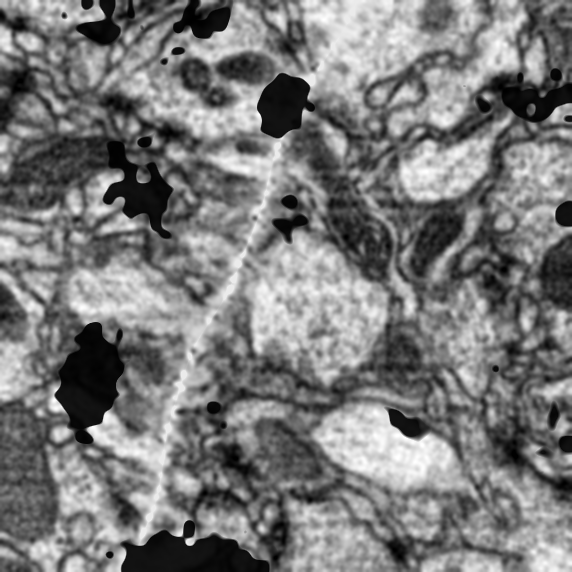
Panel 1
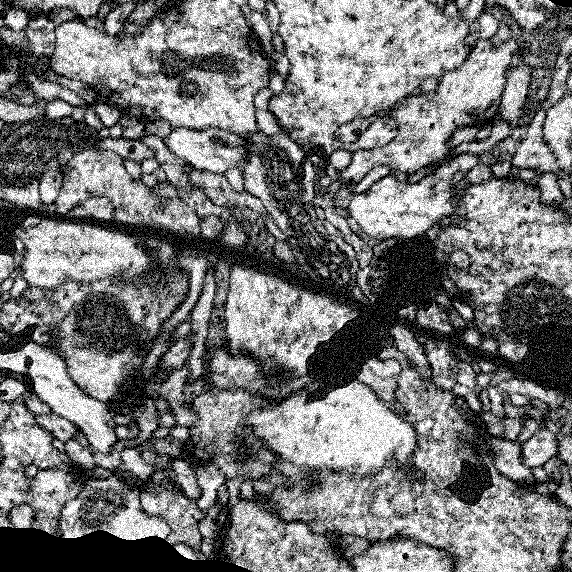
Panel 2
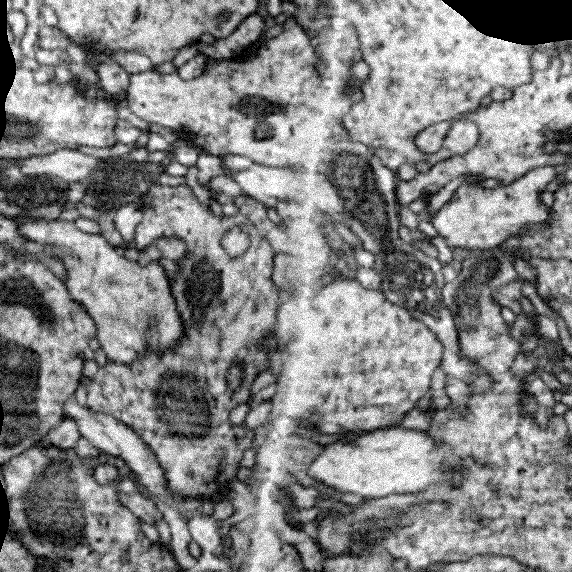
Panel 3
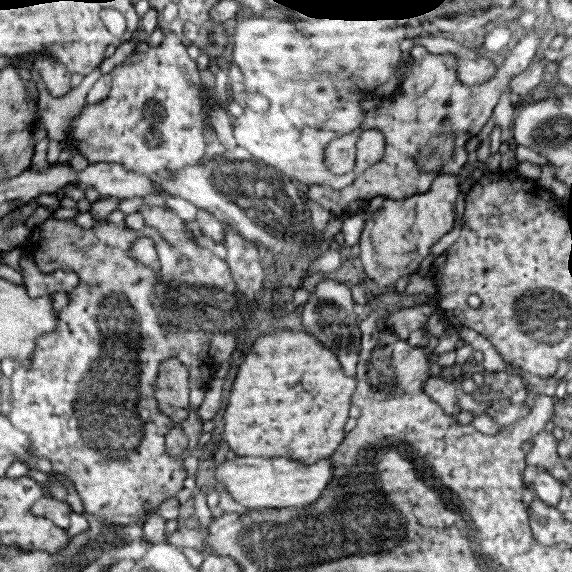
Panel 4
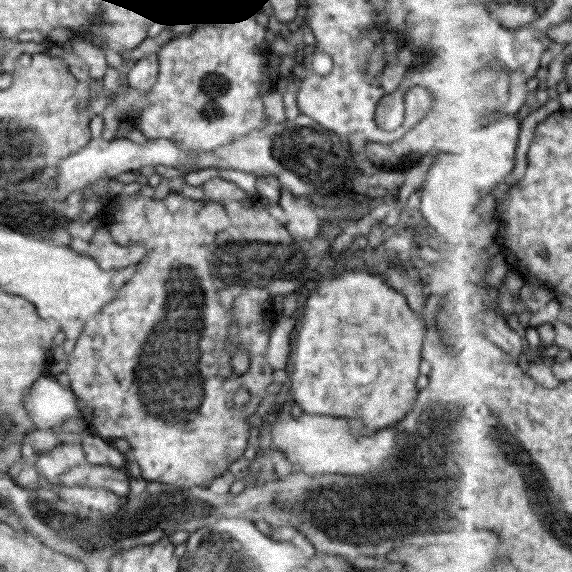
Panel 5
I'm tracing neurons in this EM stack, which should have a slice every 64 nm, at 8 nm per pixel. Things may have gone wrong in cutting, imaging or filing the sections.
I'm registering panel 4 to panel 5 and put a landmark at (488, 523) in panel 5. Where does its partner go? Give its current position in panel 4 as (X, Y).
(422, 567)

